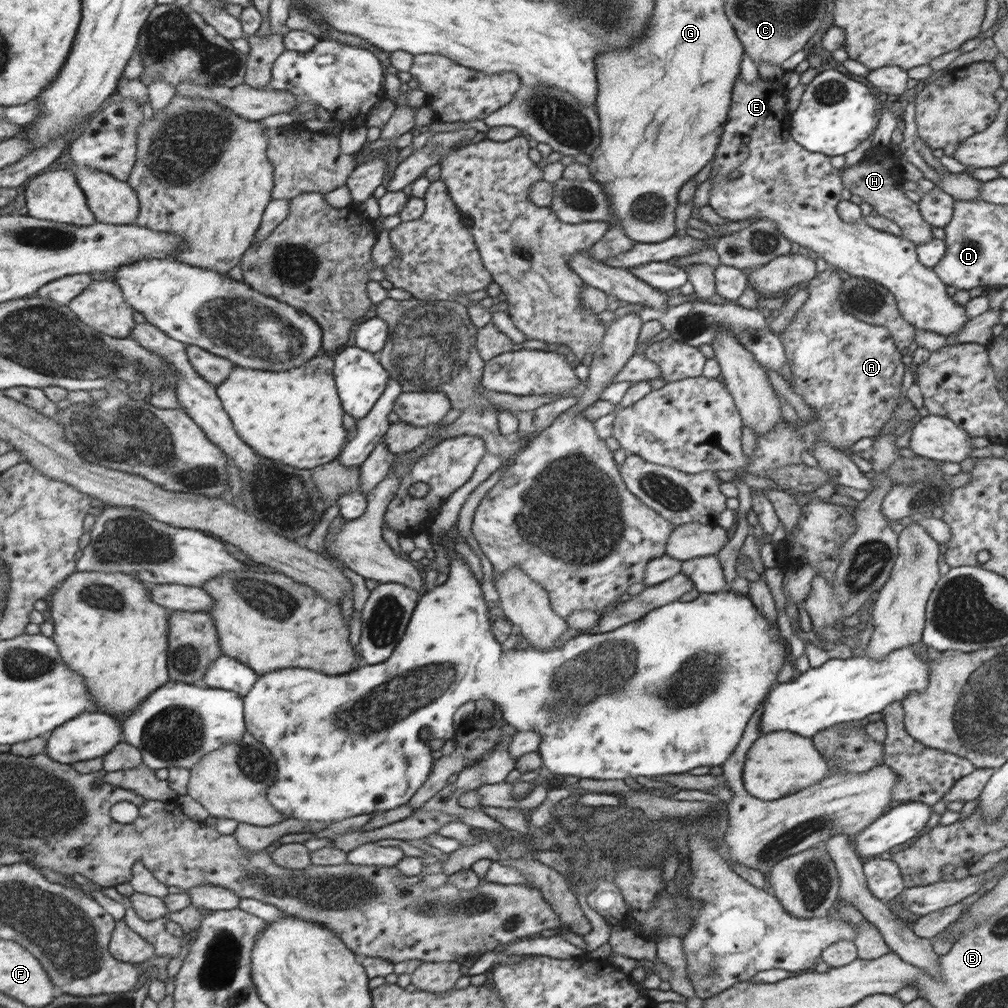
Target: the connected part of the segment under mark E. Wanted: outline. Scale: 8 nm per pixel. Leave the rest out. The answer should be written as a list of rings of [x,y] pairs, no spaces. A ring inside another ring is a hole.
[[[758,75],[755,84],[745,83],[739,78],[735,80],[731,92],[731,108],[727,110],[721,142],[717,143],[709,173],[713,176],[713,187],[709,191],[708,205],[720,217],[729,221],[737,222],[746,218],[753,218],[753,221],[770,220],[795,250],[809,249],[822,258],[828,267],[838,268],[853,277],[872,280],[890,291],[895,296],[896,306],[906,322],[912,323],[918,329],[940,334],[944,338],[956,334],[968,322],[965,309],[945,293],[945,284],[941,278],[931,268],[921,264],[916,255],[915,245],[897,235],[875,230],[862,221],[845,223],[840,219],[836,213],[836,206],[841,198],[839,192],[843,180],[839,180],[839,172],[831,168],[829,155],[807,151],[789,136],[788,91],[787,87],[775,78],[762,78]],[[734,170],[737,171],[737,176],[729,176]]]

